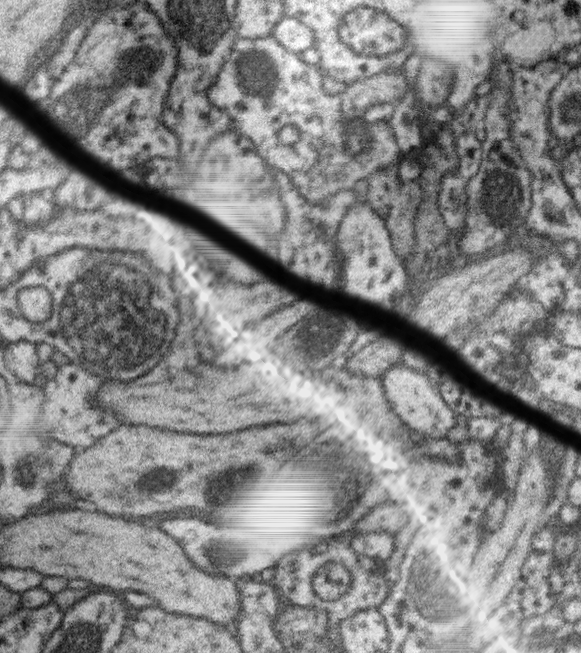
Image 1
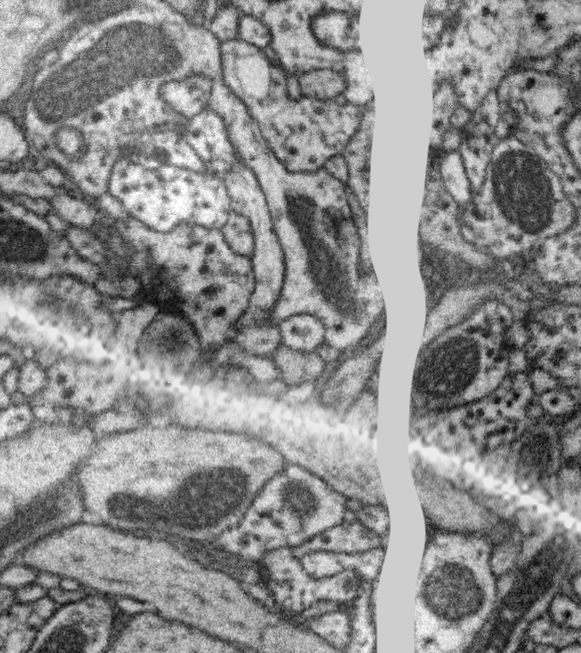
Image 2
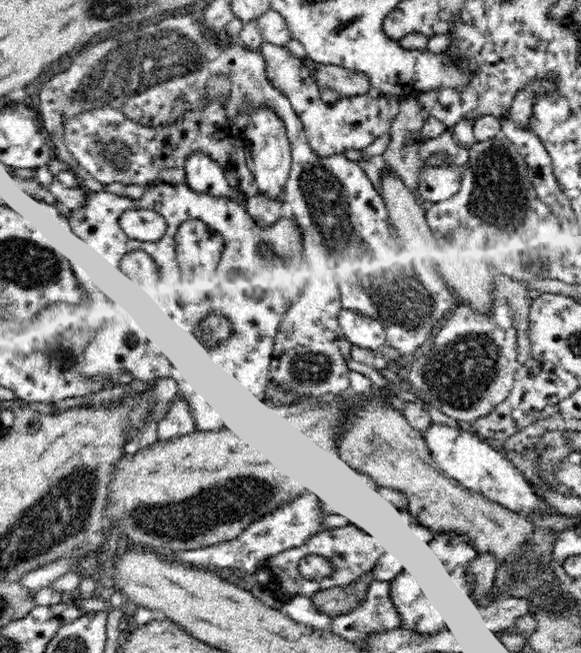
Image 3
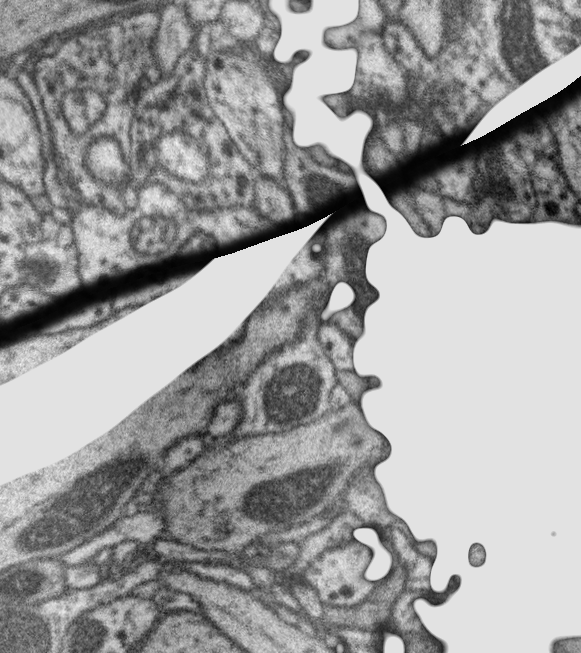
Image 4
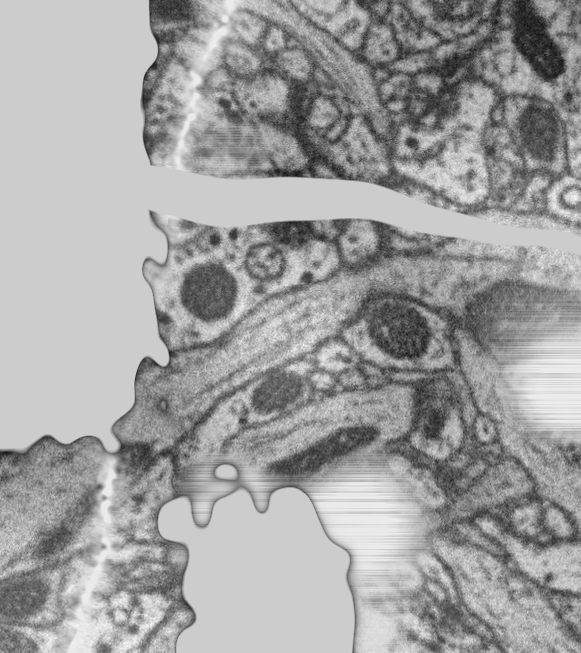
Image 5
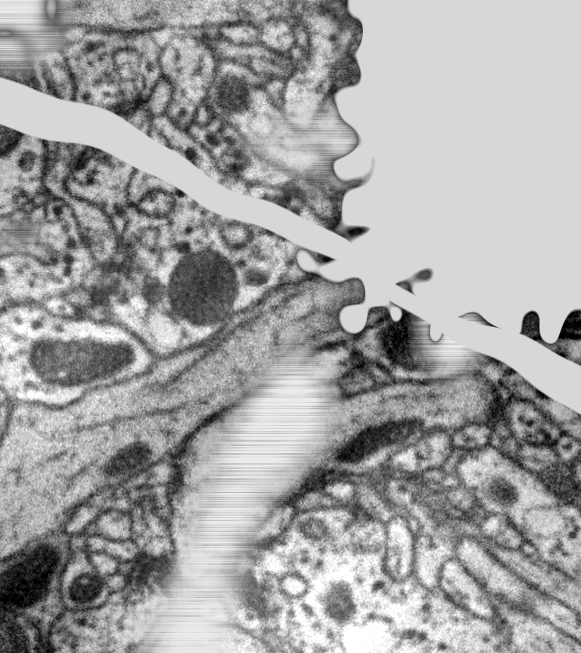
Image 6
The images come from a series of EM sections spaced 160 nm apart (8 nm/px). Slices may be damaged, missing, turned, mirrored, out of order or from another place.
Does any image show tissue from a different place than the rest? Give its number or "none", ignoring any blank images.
none

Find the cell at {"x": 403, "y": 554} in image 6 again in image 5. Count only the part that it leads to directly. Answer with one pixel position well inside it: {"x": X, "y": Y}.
{"x": 409, "y": 579}

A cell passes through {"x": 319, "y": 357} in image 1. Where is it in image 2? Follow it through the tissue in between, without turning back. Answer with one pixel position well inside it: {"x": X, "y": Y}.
{"x": 298, "y": 368}

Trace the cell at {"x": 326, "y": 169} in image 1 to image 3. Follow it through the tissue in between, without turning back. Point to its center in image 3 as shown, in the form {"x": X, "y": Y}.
{"x": 354, "y": 123}

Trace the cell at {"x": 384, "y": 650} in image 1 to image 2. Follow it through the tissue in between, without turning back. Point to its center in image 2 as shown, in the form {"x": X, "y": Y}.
{"x": 335, "y": 627}

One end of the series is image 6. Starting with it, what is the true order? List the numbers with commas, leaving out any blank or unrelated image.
6, 5, 4, 3, 2, 1

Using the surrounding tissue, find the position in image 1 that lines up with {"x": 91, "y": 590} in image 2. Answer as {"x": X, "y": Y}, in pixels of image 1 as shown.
{"x": 111, "y": 584}

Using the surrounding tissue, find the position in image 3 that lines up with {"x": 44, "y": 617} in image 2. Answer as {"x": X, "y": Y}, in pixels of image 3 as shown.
{"x": 47, "y": 631}

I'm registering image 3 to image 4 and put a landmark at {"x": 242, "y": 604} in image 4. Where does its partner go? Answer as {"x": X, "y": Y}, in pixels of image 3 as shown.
{"x": 231, "y": 604}

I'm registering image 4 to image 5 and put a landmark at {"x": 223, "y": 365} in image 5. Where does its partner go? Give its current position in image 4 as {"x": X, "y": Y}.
{"x": 236, "y": 361}

